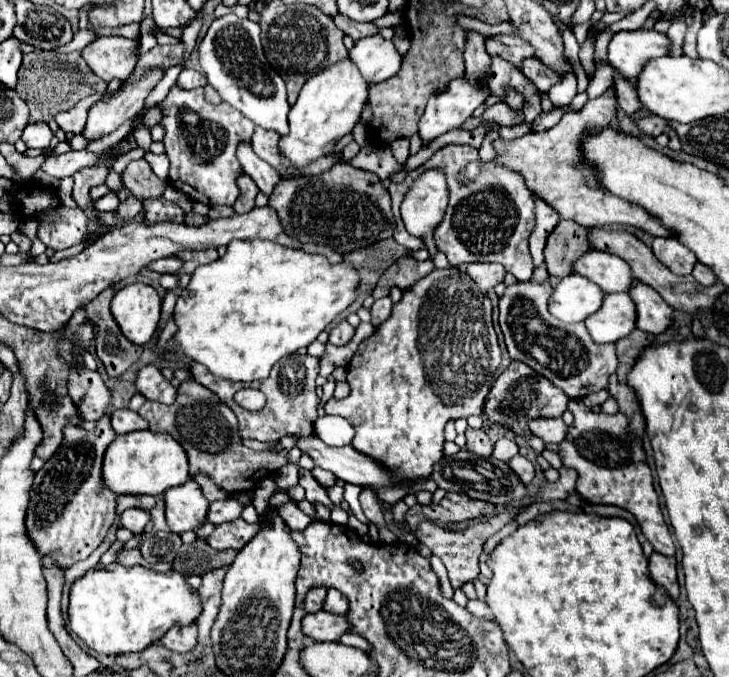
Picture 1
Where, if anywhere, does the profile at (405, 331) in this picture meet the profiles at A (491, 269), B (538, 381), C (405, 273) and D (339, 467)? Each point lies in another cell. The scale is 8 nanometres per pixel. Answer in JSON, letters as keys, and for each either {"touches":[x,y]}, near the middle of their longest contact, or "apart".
{"A":{"touches":[473,281]},"B":{"touches":[486,396]},"C":{"touches":[413,286]},"D":{"touches":[375,461]}}

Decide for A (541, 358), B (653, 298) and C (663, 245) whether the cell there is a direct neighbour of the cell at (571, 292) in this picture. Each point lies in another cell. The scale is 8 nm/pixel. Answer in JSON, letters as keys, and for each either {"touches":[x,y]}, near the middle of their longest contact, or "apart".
{"A":{"touches":[557,317]},"B":"apart","C":"apart"}

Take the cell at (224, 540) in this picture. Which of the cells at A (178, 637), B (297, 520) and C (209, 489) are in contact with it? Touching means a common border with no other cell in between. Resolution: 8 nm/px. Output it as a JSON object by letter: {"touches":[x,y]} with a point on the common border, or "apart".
{"A":"apart","B":"apart","C":"apart"}

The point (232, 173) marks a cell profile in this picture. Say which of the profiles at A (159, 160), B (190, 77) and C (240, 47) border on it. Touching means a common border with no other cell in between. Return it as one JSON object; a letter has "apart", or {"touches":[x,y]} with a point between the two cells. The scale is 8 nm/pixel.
{"A":{"touches":[168,165]},"B":{"touches":[188,89]},"C":{"touches":[240,112]}}

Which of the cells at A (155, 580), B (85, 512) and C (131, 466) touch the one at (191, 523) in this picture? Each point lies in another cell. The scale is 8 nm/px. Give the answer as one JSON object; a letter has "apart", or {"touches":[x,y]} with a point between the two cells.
{"A":"apart","B":"apart","C":{"touches":[176,485]}}

